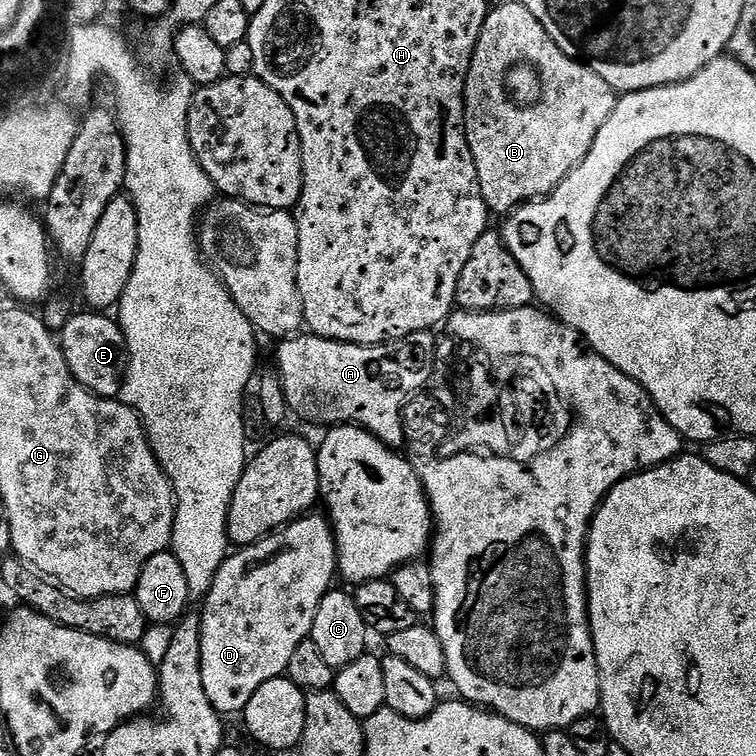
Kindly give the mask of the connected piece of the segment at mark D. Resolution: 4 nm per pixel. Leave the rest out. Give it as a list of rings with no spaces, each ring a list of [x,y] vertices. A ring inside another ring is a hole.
[[[305,514],[299,520],[293,520],[292,523],[281,528],[280,531],[267,536],[266,539],[233,551],[218,570],[208,595],[203,597],[204,612],[199,613],[200,629],[202,630],[202,686],[206,690],[206,698],[210,698],[210,702],[216,707],[217,712],[221,714],[227,714],[227,712],[243,713],[246,702],[250,702],[250,698],[254,698],[254,690],[258,690],[258,686],[262,686],[262,682],[270,682],[275,676],[282,676],[287,673],[290,666],[290,657],[293,656],[294,650],[298,650],[298,646],[302,646],[302,642],[311,637],[314,614],[318,614],[318,606],[322,602],[322,598],[328,592],[333,591],[334,584],[332,584],[332,579],[337,579],[338,576],[336,567],[336,533],[332,531],[327,515],[312,515],[316,514]]]

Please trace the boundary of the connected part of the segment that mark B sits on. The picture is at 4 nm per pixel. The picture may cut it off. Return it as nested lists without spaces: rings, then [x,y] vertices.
[[[523,2],[516,4],[500,4],[489,11],[486,22],[482,26],[482,34],[476,43],[476,49],[470,62],[470,70],[464,78],[464,133],[470,146],[470,154],[474,158],[474,166],[478,174],[478,182],[482,190],[482,198],[486,202],[489,213],[504,212],[511,213],[520,207],[521,204],[531,204],[533,200],[538,200],[550,195],[553,190],[563,182],[565,178],[576,169],[586,158],[590,146],[594,146],[594,138],[598,138],[598,130],[610,118],[610,114],[616,109],[618,93],[615,88],[611,88],[601,76],[587,64],[570,58],[556,45],[554,38],[546,34],[542,22],[526,10]]]

